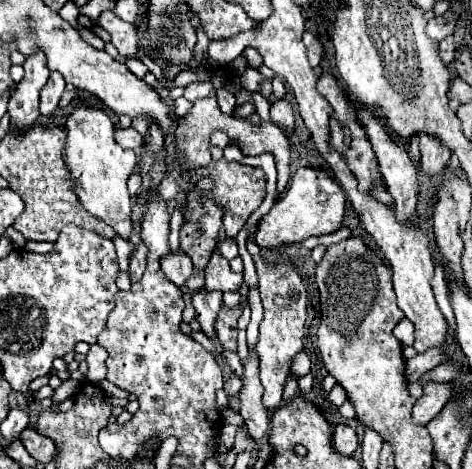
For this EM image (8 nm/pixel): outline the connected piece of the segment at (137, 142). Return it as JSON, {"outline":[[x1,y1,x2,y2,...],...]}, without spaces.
{"outline":[[129,127,129,129,117,129,115,131,115,141,123,149,135,149,135,151,143,149,143,137,133,127]]}

